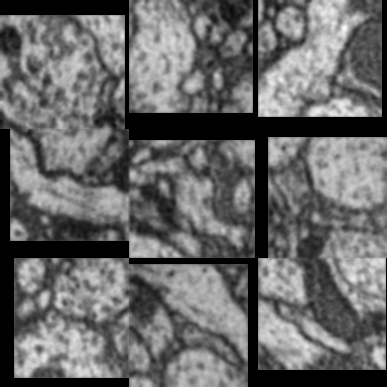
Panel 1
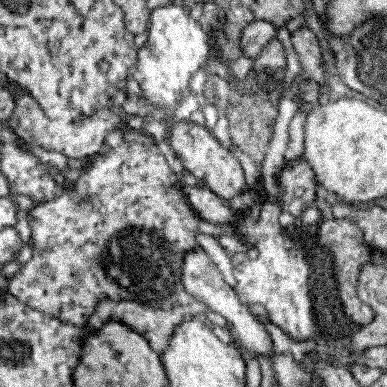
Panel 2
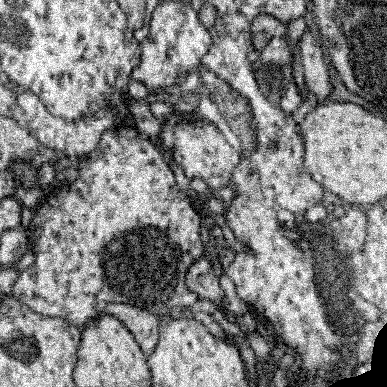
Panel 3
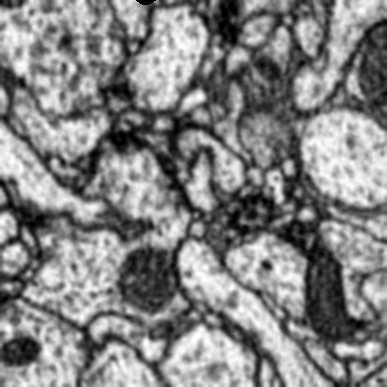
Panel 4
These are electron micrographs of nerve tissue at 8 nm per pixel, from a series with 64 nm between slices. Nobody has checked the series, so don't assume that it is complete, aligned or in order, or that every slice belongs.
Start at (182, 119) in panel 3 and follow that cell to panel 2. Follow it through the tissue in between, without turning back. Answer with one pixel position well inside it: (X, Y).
(204, 155)

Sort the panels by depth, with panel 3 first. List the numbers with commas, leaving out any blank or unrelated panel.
3, 2, 4, 1

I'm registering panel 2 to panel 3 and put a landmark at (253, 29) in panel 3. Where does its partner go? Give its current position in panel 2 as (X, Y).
(249, 33)

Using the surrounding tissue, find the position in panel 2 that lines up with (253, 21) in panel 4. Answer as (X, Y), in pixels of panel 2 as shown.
(246, 34)

